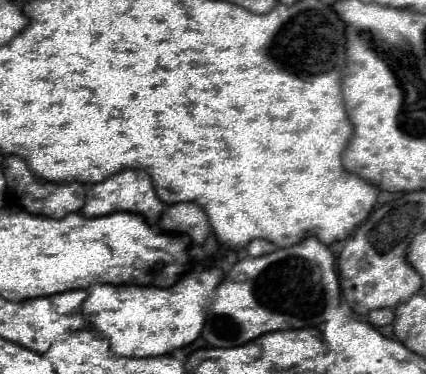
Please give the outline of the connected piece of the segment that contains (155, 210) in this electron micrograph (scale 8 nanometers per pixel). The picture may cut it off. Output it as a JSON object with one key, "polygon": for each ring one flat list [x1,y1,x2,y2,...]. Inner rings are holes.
{"polygon":[[127,169,127,171,121,171,101,183,95,183,89,191,87,191,87,201,85,201,85,207,81,209,81,213,85,217,101,217,101,215,109,215,113,211,119,211,119,209,125,209,125,211,131,211,131,213,139,213,145,217,145,221,149,225,157,225,161,213,163,213,163,203,159,201,155,189,153,189,153,183,151,183,151,177,145,173,145,171,133,171,133,169]]}

